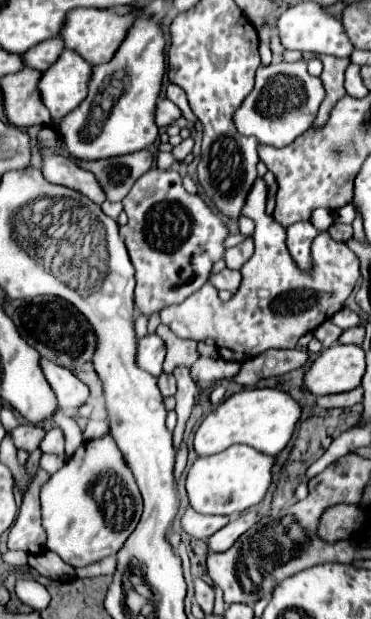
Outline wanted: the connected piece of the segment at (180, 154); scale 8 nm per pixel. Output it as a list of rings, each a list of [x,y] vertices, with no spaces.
[[[188,137],[188,139],[184,139],[180,145],[176,145],[176,147],[174,147],[172,155],[174,155],[178,161],[184,161],[184,157],[192,151],[192,147],[194,147],[194,139],[192,139],[192,137]]]

